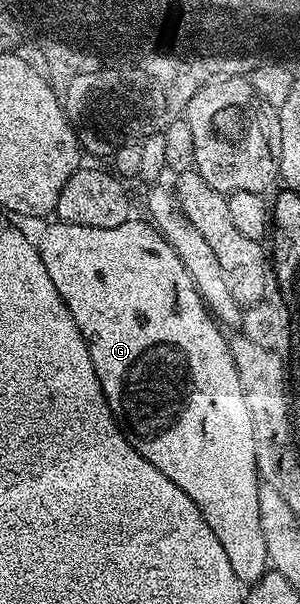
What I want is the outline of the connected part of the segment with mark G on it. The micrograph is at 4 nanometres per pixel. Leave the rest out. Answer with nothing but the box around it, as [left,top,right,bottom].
[41,219,270,583]

